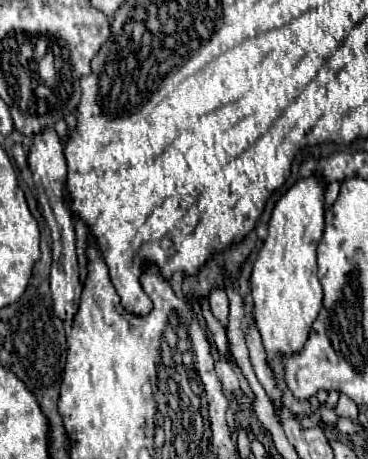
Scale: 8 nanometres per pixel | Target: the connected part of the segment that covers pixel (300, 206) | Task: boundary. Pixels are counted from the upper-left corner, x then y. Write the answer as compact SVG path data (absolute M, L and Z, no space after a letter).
M312 175L312 177L302 177L298 179L278 201L276 201L276 207L272 211L272 217L270 217L270 223L268 223L268 237L264 239L264 245L258 253L258 259L254 263L254 269L252 269L252 299L254 299L254 319L256 319L256 325L260 329L260 335L262 335L262 341L264 341L264 349L268 353L284 353L284 355L292 355L292 353L298 353L302 349L302 345L306 343L306 337L310 333L310 325L314 323L314 319L318 317L318 311L322 307L322 287L320 287L320 281L318 281L318 275L316 275L316 249L318 249L318 243L322 239L322 233L324 233L324 177L322 175Z

